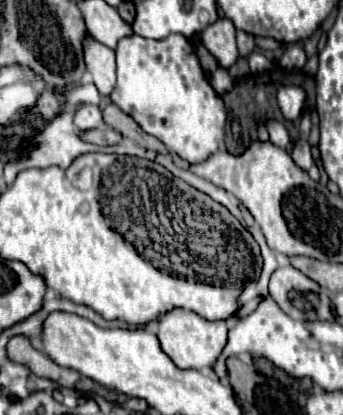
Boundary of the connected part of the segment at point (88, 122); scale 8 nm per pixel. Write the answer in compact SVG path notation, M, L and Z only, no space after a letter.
M81 104L75 112L75 126L79 130L89 130L89 128L97 128L101 126L101 110L99 106L93 106L93 104Z

